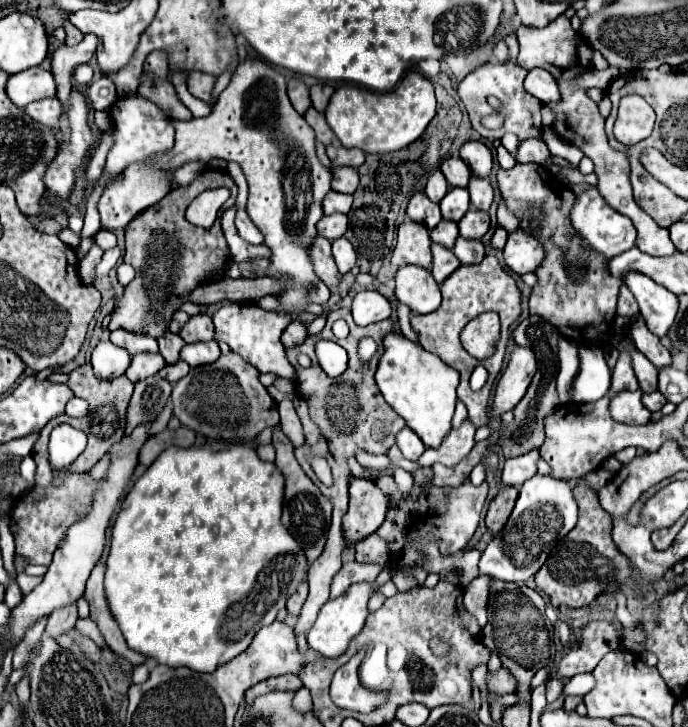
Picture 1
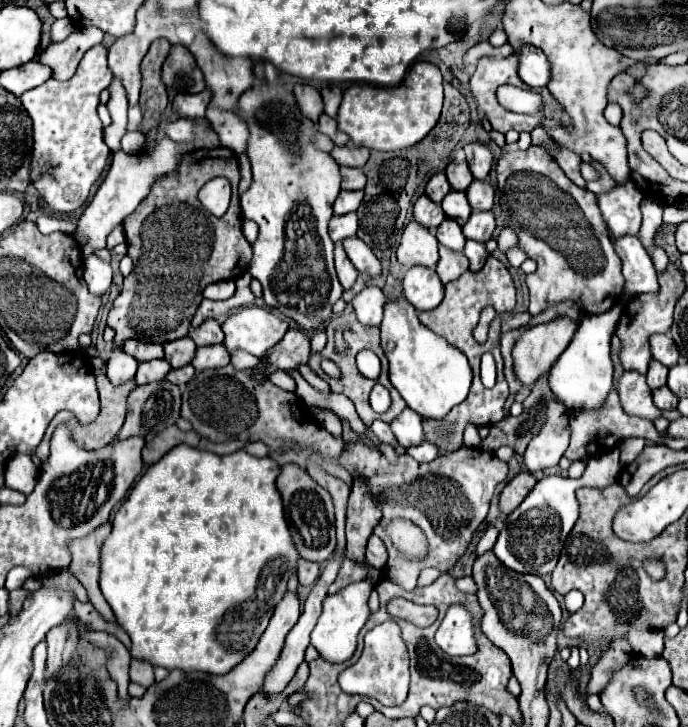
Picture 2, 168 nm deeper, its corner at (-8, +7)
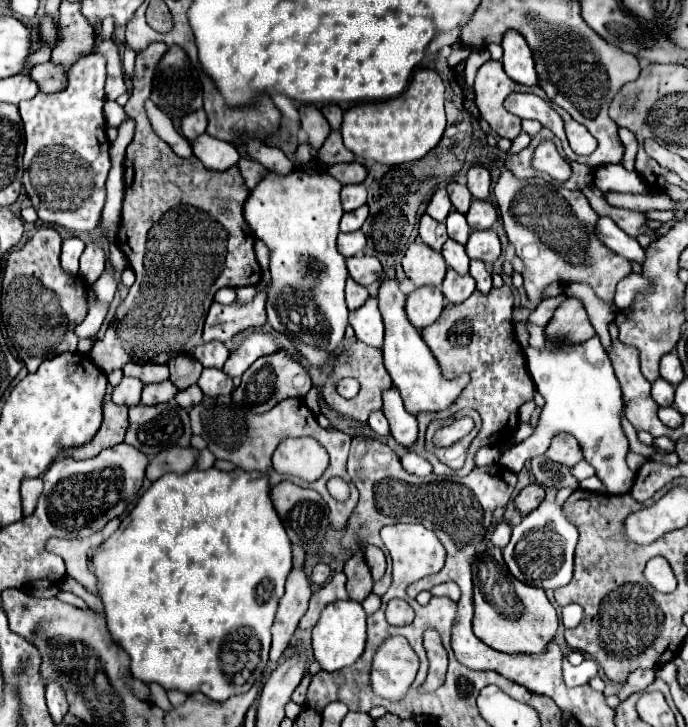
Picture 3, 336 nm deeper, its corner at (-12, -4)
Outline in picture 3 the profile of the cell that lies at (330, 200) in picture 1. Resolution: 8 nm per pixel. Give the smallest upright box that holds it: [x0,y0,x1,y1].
[340,205,368,233]

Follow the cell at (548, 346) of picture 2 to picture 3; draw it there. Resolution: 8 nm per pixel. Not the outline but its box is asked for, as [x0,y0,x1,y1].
[546,297,594,341]

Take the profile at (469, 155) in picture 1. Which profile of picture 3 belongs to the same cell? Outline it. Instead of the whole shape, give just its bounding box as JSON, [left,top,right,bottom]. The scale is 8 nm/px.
[468,167,490,199]

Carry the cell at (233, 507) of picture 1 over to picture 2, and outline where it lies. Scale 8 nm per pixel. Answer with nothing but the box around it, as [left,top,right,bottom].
[100,446,300,674]

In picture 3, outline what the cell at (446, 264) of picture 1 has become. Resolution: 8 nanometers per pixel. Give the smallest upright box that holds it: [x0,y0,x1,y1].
[442,269,476,303]

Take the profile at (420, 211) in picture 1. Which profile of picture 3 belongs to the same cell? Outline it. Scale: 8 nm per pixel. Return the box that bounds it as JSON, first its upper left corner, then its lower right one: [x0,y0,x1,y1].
[420,215,448,251]

